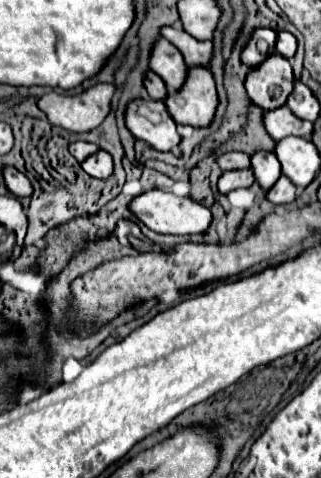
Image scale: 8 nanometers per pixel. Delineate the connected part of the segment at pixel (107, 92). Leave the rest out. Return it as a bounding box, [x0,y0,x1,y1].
[38,84,114,134]

